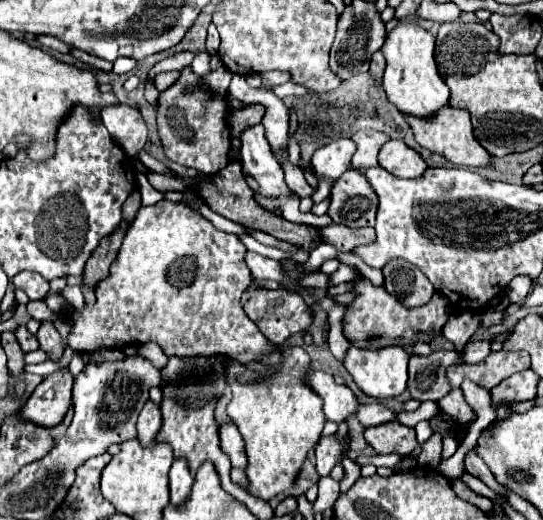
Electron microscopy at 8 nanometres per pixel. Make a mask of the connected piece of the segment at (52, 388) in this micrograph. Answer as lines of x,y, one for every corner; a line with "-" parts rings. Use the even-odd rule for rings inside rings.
69,365
49,375
29,397
21,409
21,417
43,427
55,427
63,421
71,405
73,375

